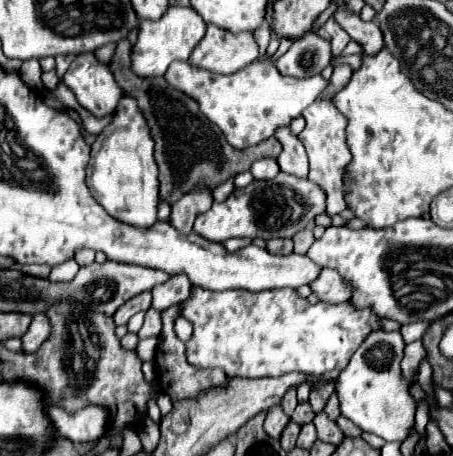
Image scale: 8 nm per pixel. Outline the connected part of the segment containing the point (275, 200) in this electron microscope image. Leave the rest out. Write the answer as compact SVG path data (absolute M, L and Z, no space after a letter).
M277 174L273 180L253 180L245 188L235 188L227 200L215 202L211 210L199 214L193 224L193 232L211 240L225 242L229 238L291 238L305 228L317 214L325 212L325 194L317 184L307 178L291 174Z

